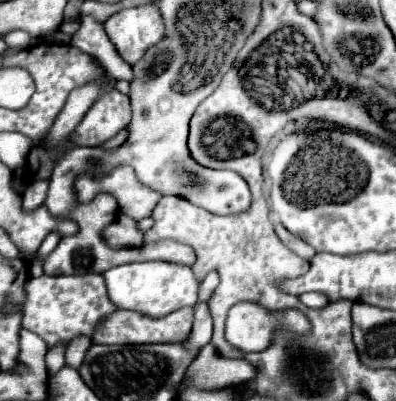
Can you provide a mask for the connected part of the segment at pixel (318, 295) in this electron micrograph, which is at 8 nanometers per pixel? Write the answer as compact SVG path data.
M308 292L308 294L302 294L300 296L302 304L308 306L308 308L322 308L328 304L328 296L322 294L322 292Z

